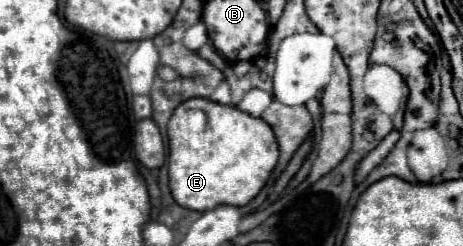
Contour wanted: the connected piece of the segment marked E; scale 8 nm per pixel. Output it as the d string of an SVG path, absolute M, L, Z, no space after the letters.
M204 97L188 99L174 109L168 121L168 141L168 175L172 197L178 205L194 211L208 211L218 205L246 205L260 193L278 163L278 143L274 131L266 121L262 121L260 117L252 117L232 105L214 103Z

